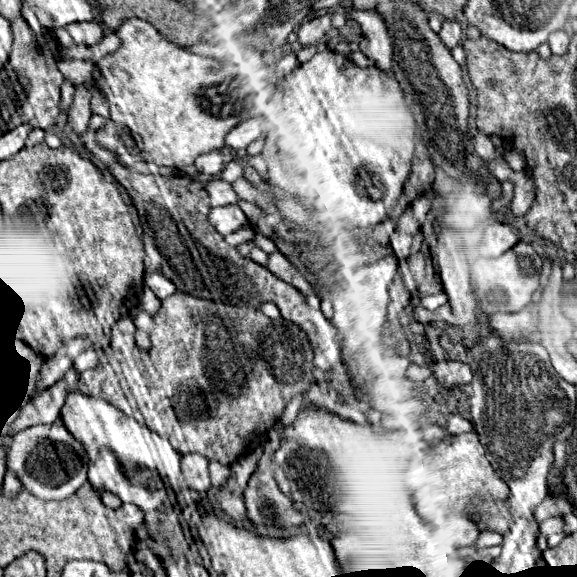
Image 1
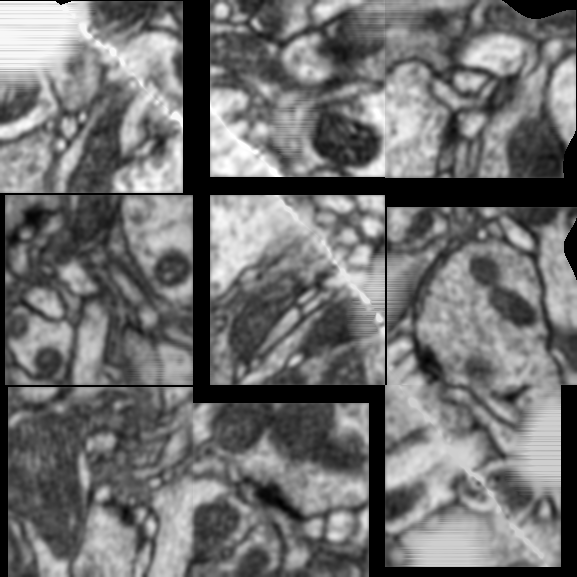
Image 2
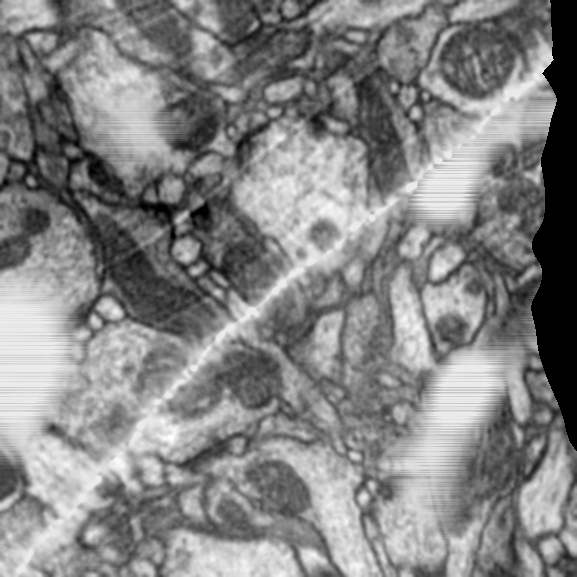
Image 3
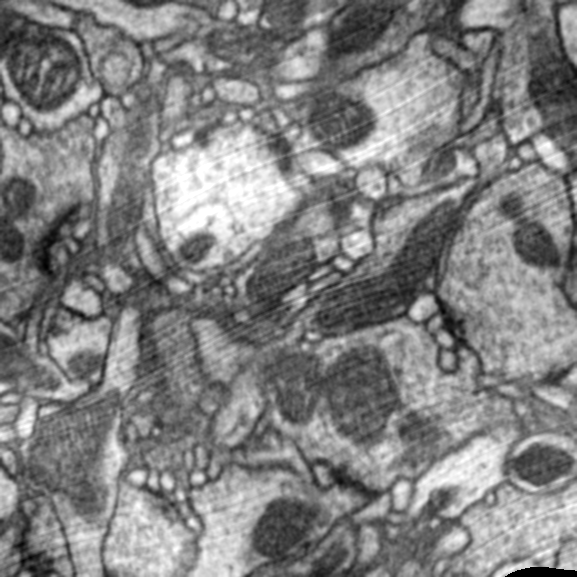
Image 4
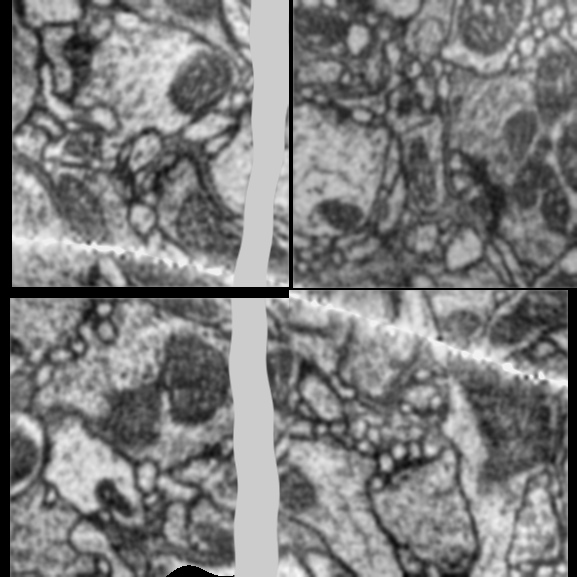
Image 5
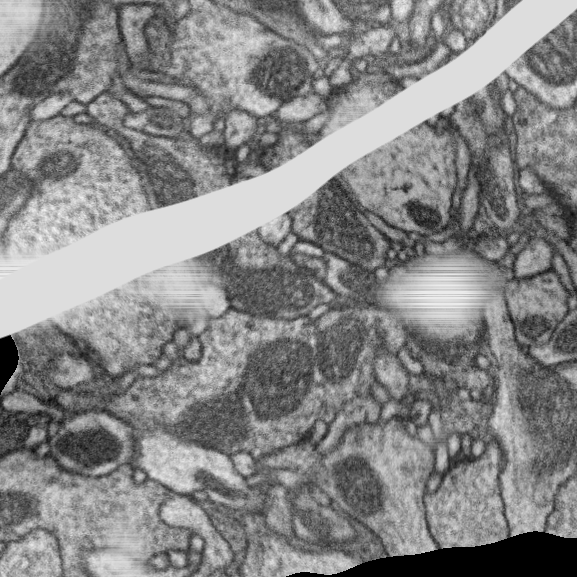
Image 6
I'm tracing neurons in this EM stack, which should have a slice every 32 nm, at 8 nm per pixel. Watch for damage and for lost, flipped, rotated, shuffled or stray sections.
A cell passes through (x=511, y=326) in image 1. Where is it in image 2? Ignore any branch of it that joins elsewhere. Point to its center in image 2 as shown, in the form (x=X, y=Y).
(x=36, y=391)

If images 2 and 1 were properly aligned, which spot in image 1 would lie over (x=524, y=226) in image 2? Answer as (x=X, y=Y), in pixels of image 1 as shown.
(x=3, y=133)

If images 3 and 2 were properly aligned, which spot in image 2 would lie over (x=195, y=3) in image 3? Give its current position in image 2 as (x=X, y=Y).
(x=313, y=7)

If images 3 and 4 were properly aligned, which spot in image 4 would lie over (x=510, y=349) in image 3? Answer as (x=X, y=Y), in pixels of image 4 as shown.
(x=31, y=387)

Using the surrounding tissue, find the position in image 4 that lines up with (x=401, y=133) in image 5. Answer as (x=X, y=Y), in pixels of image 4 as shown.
(x=141, y=168)

